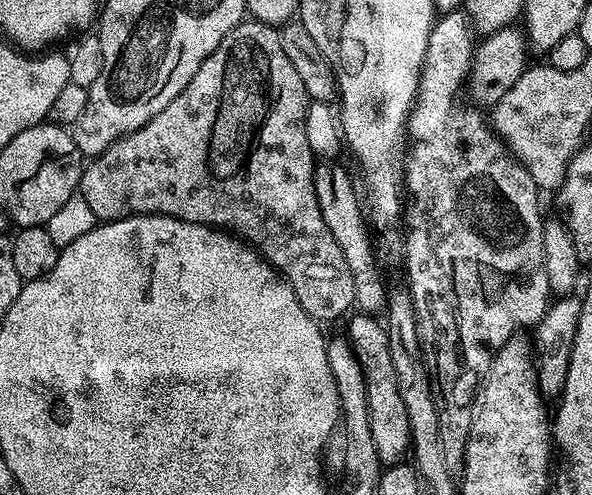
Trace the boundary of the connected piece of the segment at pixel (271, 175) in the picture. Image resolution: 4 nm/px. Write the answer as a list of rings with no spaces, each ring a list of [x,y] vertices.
[[[255,20],[239,22],[225,36],[222,44],[218,44],[218,48],[214,48],[214,52],[206,56],[202,68],[194,72],[194,80],[190,80],[190,84],[186,84],[186,88],[182,88],[182,92],[178,92],[178,96],[174,96],[174,100],[170,100],[170,104],[166,104],[166,108],[162,108],[158,116],[142,124],[142,128],[123,134],[117,142],[110,144],[110,148],[95,155],[85,165],[84,175],[80,177],[78,192],[86,200],[86,204],[90,204],[94,216],[101,223],[117,222],[123,218],[132,218],[135,214],[161,214],[190,224],[202,224],[231,232],[235,237],[255,248],[260,257],[270,263],[280,277],[288,280],[288,283],[292,285],[294,296],[298,296],[298,304],[302,304],[302,308],[310,317],[315,318],[321,324],[332,322],[335,318],[342,317],[343,319],[356,306],[356,278],[350,272],[350,264],[346,264],[346,256],[338,240],[334,240],[330,228],[326,228],[326,220],[322,220],[322,208],[318,208],[318,196],[314,196],[316,162],[310,144],[306,140],[306,108],[309,101],[306,88],[302,88],[302,79],[299,78],[295,68],[290,65],[286,52],[282,52],[279,29]]]

